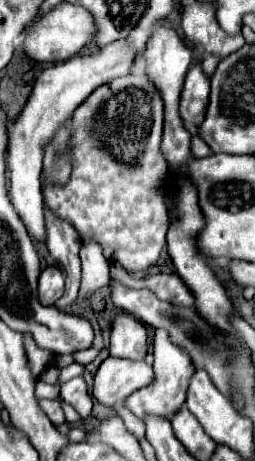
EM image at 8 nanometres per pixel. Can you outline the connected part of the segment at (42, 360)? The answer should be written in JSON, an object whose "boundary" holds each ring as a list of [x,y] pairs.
{"boundary":[[[23,334],[23,344],[25,344],[25,354],[27,354],[27,362],[29,362],[29,370],[35,378],[39,378],[39,374],[45,370],[45,366],[49,368],[49,364],[53,362],[53,352],[51,350],[45,350],[45,348],[39,348],[31,334]]]}

